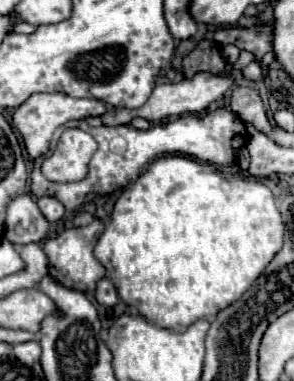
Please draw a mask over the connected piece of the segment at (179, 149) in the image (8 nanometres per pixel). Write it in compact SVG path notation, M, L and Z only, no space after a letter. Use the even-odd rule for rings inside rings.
M217 108L213 112L195 114L195 116L185 114L175 120L169 120L165 124L155 124L149 130L135 130L133 126L93 128L85 120L73 120L73 122L69 122L69 128L79 128L79 130L89 132L95 138L95 142L99 144L95 154L91 156L89 174L79 182L57 184L43 176L41 158L35 160L35 166L31 172L31 192L37 198L43 198L43 196L57 198L69 212L79 208L89 192L111 194L117 188L125 188L127 184L131 184L133 180L139 178L139 172L151 160L155 160L157 156L163 156L163 154L183 154L183 156L191 156L199 162L209 162L209 164L217 164L217 166L235 166L239 150L247 144L247 138L249 138L243 120L227 108ZM239 130L241 130L241 134L239 134Z

